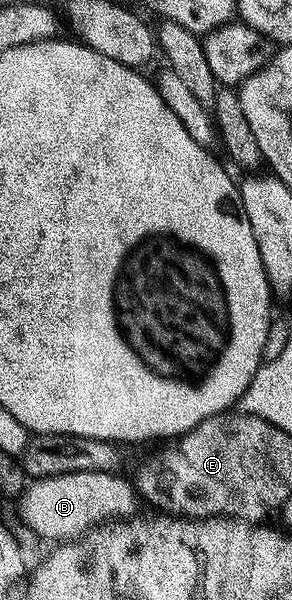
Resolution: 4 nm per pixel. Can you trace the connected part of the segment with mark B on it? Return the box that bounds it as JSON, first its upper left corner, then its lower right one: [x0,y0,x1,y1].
[18,471,138,543]

